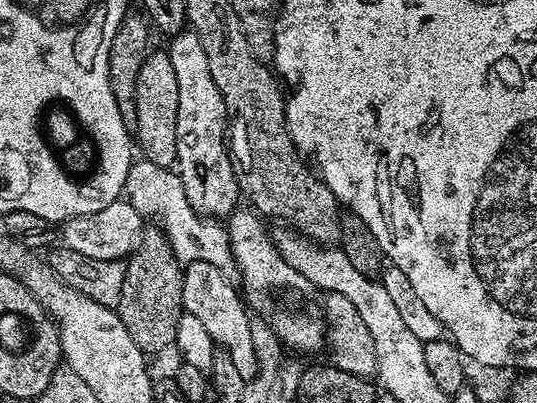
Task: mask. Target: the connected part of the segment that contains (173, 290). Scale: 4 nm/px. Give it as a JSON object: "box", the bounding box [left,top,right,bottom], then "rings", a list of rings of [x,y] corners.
{"box":[115,227,183,354],"rings":[[[146,227],[141,233],[141,244],[133,249],[125,266],[123,291],[115,311],[127,326],[127,334],[135,338],[146,354],[172,349],[177,339],[177,323],[183,314],[183,264],[171,250],[169,239],[160,227]]]}

